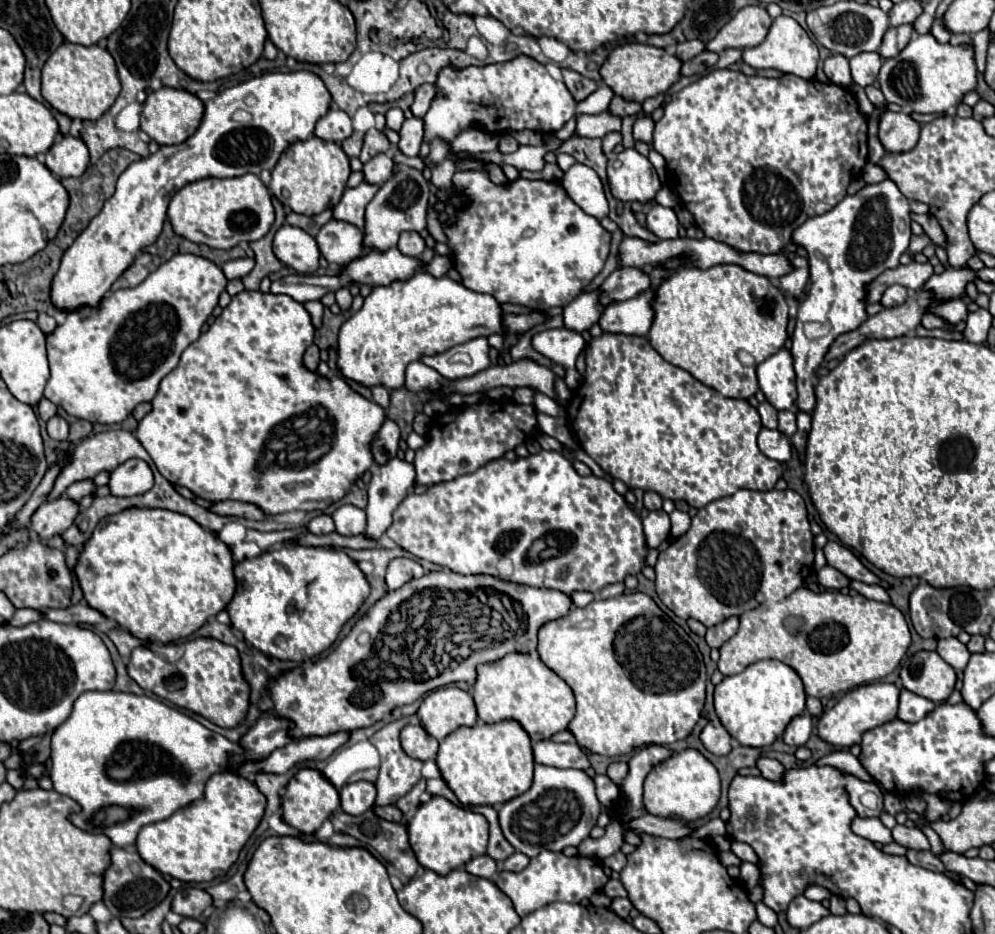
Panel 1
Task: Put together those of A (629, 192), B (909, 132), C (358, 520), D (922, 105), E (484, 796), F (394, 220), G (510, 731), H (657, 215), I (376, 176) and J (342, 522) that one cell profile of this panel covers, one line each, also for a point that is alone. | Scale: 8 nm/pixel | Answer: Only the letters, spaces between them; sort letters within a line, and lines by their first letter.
A
B
C J
D
E G
F
H
I

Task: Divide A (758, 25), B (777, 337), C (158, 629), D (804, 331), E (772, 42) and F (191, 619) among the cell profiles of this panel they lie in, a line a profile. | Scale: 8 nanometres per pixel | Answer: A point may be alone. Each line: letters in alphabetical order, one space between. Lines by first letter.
A
B
C F
D
E

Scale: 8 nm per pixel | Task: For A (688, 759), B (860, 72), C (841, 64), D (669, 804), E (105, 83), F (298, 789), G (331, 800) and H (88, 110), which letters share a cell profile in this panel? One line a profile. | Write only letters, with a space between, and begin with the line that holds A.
A D
B
C
E H
F G

